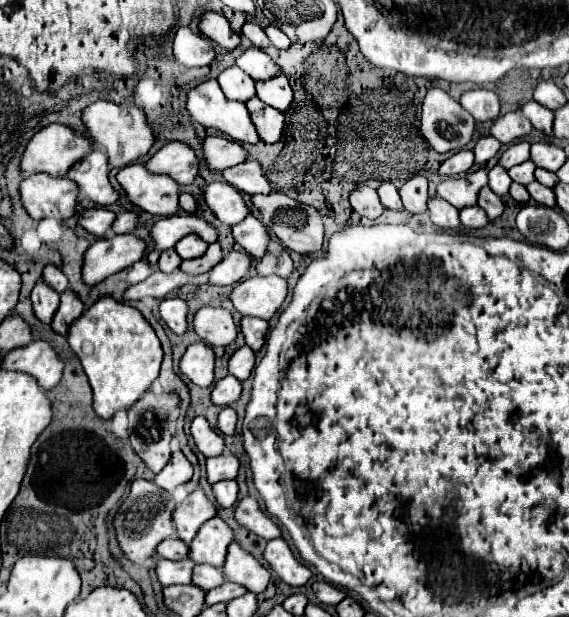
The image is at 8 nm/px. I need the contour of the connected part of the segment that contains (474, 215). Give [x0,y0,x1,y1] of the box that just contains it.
[459,205,489,229]

